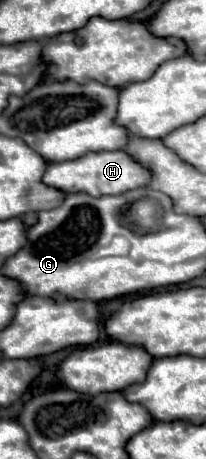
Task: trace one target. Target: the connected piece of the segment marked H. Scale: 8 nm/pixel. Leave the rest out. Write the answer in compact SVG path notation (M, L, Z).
M100 151L100 153L90 153L90 155L84 155L82 159L74 159L66 163L50 163L46 167L42 183L62 193L86 193L86 195L102 197L102 195L122 195L126 191L144 187L148 179L150 179L148 171L142 169L124 151Z

